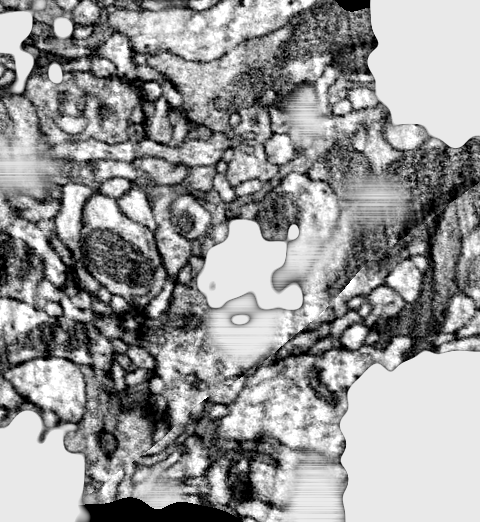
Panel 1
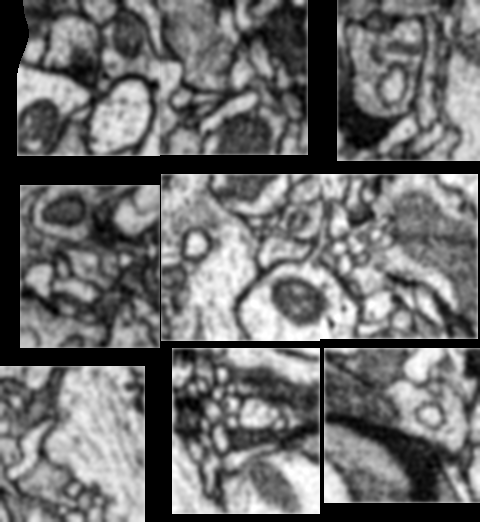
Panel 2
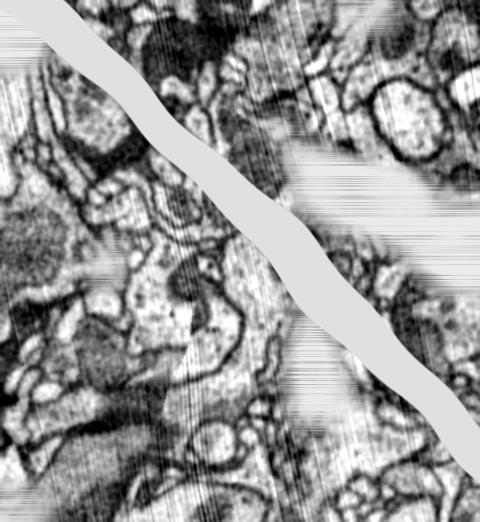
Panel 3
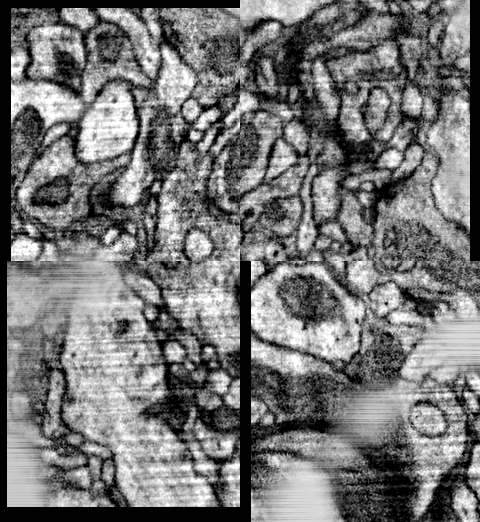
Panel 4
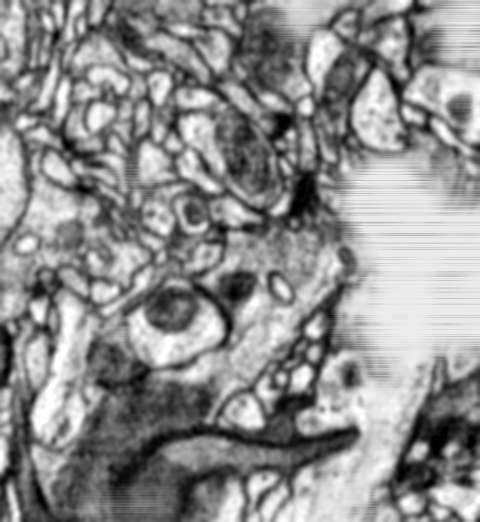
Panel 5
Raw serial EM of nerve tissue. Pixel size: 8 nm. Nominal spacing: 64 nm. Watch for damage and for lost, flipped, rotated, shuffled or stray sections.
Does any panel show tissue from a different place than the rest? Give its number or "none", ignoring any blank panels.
none

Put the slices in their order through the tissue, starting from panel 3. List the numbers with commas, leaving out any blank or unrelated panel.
3, 2, 4, 1, 5

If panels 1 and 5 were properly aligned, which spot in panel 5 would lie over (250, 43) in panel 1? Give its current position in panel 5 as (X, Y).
(6, 246)

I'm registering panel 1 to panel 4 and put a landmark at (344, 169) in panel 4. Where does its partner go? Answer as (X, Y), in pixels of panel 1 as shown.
(154, 145)

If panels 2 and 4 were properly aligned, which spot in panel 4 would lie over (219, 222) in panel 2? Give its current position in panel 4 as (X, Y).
(220, 223)

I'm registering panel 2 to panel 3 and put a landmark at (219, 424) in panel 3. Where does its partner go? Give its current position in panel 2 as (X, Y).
(258, 393)

